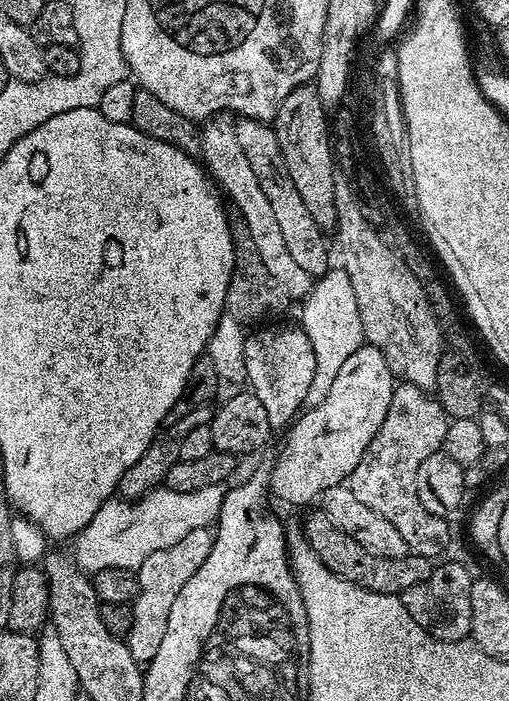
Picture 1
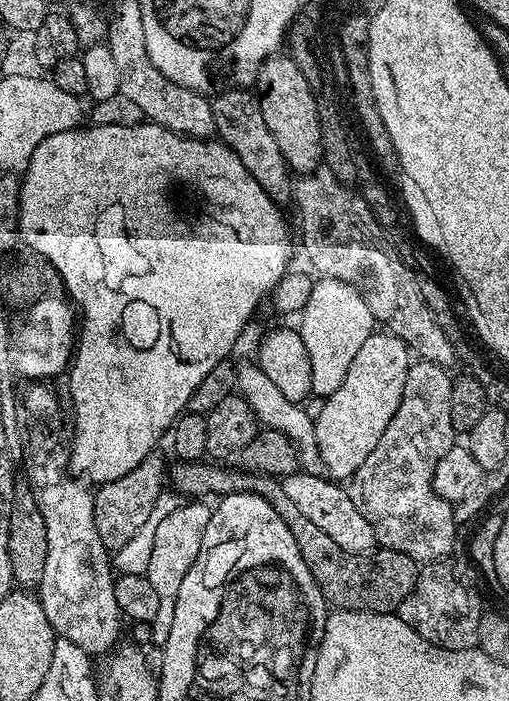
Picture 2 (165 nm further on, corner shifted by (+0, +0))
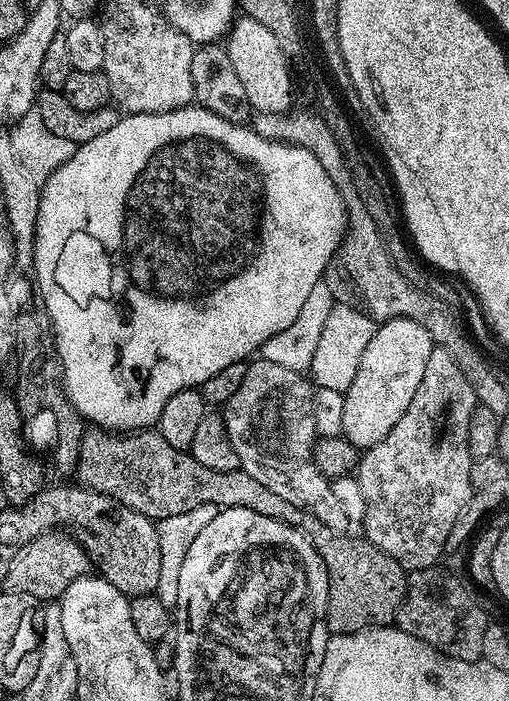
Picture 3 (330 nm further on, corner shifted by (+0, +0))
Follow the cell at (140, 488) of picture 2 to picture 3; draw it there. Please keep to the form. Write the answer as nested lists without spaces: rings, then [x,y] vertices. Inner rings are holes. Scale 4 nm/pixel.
[[[60,530],[44,532],[34,538],[18,554],[14,554],[14,562],[10,562],[10,570],[6,570],[6,578],[2,584],[13,592],[30,594],[37,602],[56,602],[63,596],[66,586],[78,578],[89,575],[90,561],[86,552],[77,550],[75,539]]]

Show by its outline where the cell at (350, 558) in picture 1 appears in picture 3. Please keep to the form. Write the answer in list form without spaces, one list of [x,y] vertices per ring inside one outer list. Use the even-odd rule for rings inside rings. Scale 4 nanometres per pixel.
[[[95,426],[89,427],[80,437],[80,453],[76,459],[74,476],[77,476],[83,487],[90,488],[94,492],[101,492],[110,498],[114,498],[122,506],[150,518],[154,522],[174,518],[174,514],[186,514],[186,510],[194,510],[194,506],[206,506],[213,504],[217,510],[222,508],[245,508],[254,510],[254,514],[262,514],[266,518],[280,520],[296,528],[318,550],[322,562],[326,566],[328,575],[328,631],[333,636],[342,634],[354,634],[358,630],[367,628],[387,628],[393,623],[398,610],[404,601],[406,586],[408,585],[408,572],[402,566],[390,558],[376,545],[359,535],[345,534],[330,530],[314,514],[302,510],[298,506],[290,506],[286,498],[274,494],[262,482],[250,478],[250,474],[241,472],[239,468],[234,470],[209,470],[202,466],[192,456],[191,451],[175,448],[162,438],[159,430],[137,430],[120,435],[109,432]]]

